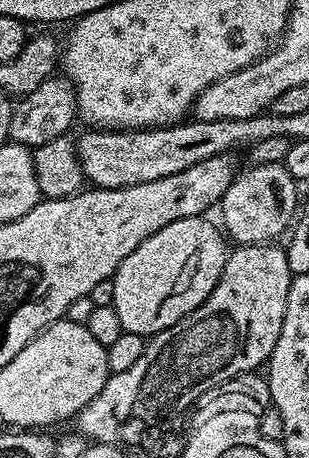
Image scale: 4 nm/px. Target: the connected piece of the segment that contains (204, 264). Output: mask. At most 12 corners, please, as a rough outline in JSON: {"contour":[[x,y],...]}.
{"contour":[[199,216],[112,279],[123,331],[153,336],[216,288],[228,242]]}

